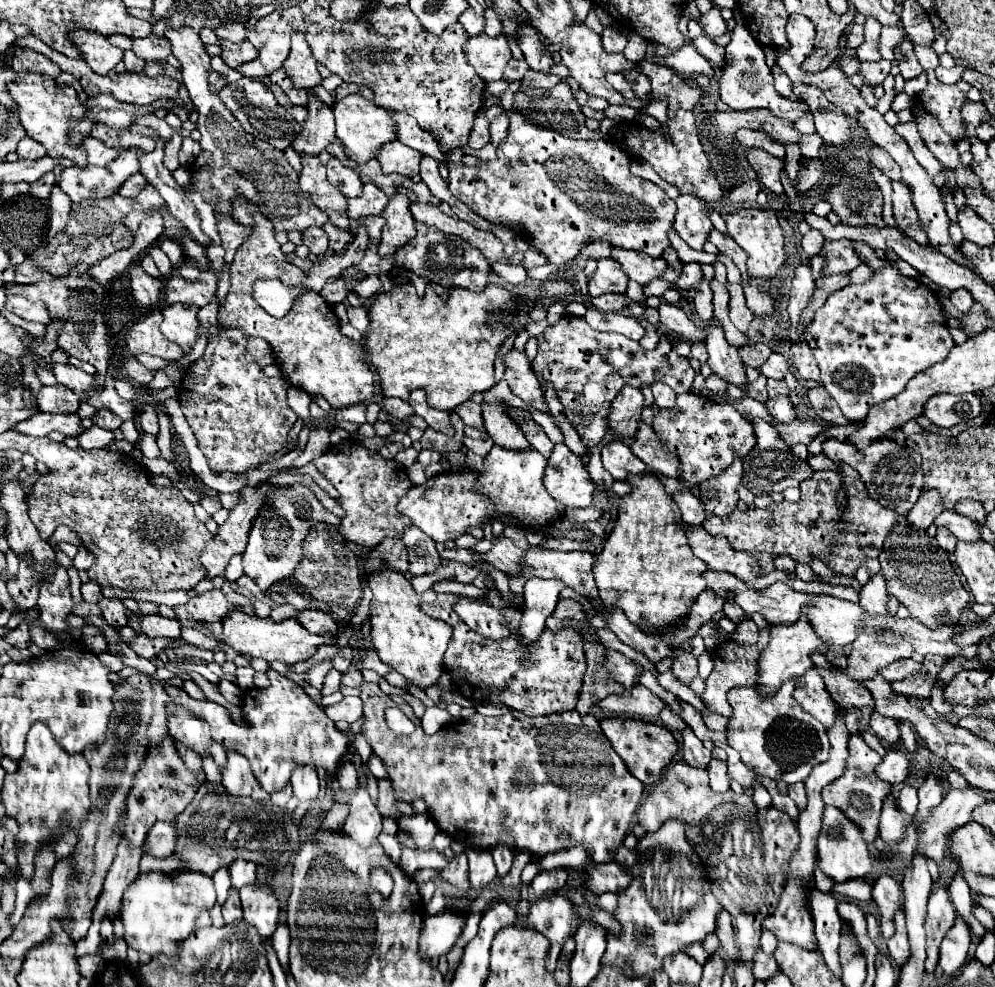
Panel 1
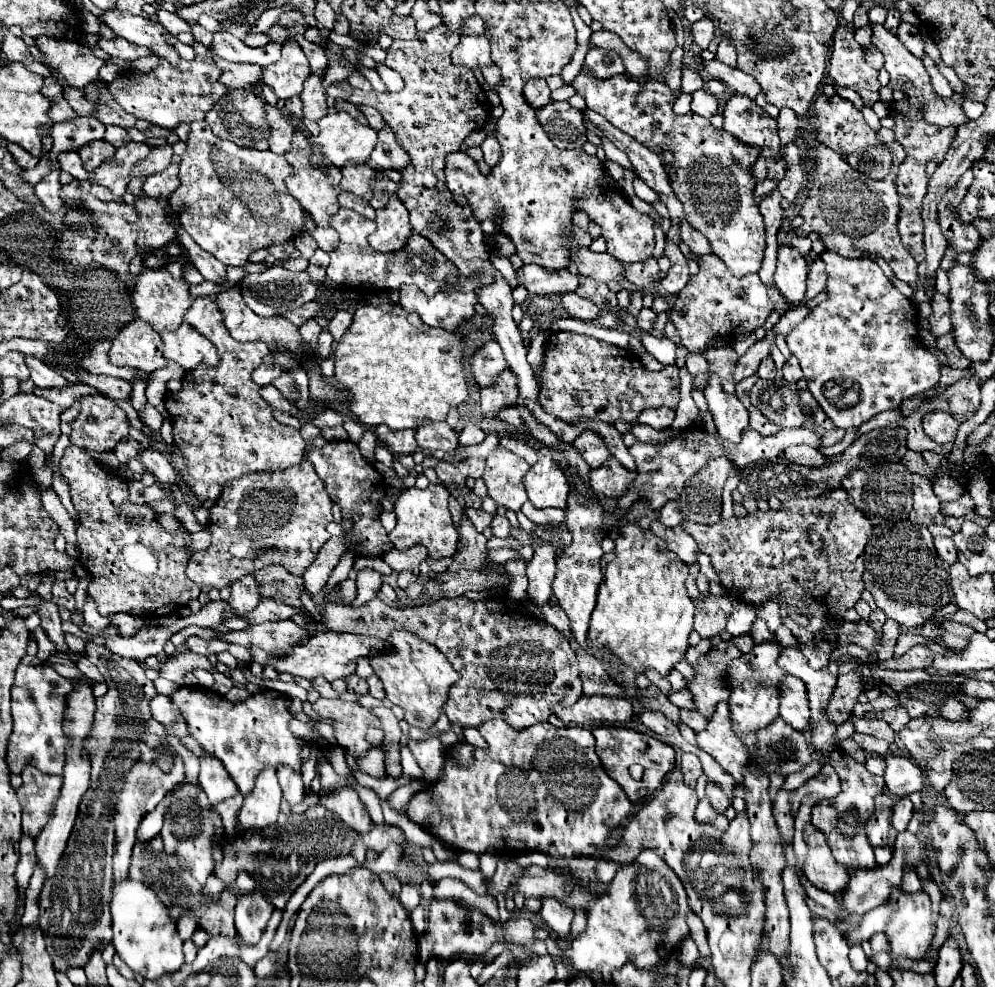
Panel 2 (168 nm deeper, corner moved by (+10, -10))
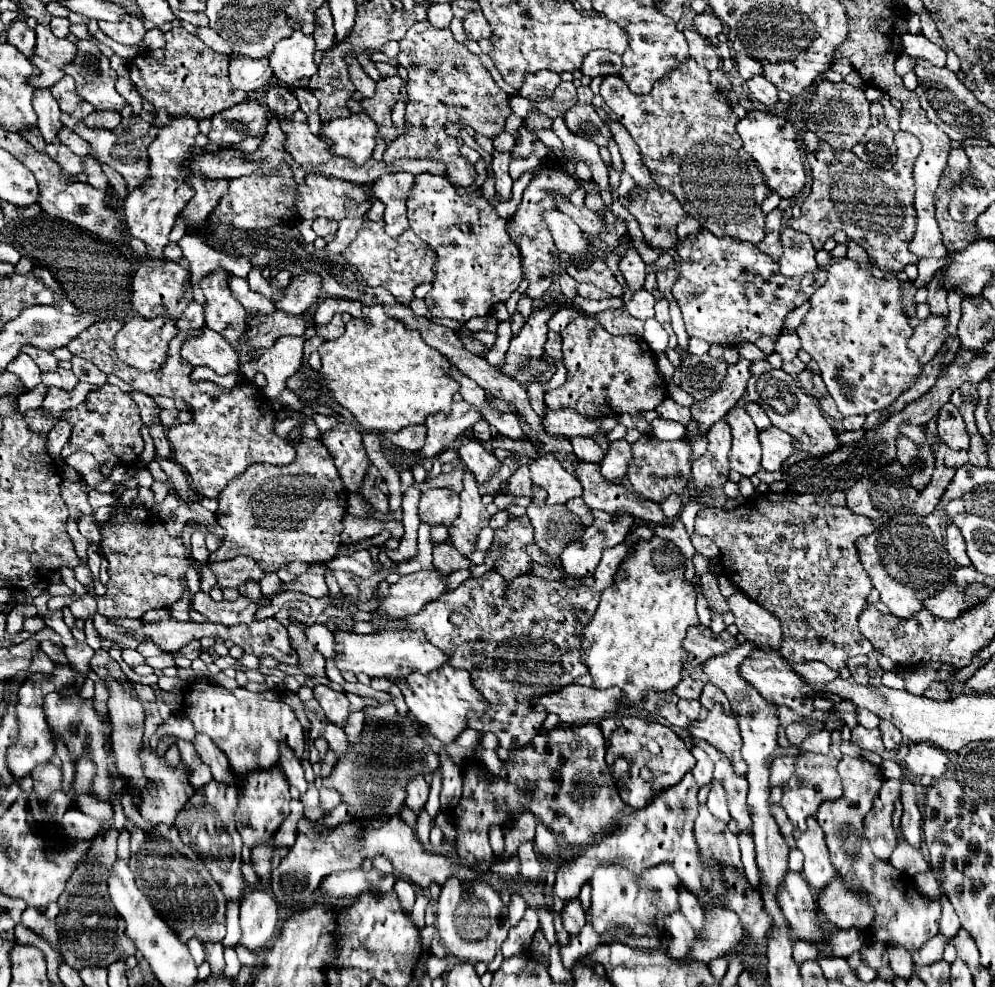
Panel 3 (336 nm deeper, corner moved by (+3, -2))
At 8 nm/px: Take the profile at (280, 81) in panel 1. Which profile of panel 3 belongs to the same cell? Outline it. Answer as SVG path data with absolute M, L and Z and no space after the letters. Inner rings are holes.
M303 87L293 89L293 93L295 93L297 101L299 101L301 111L305 111L305 115L309 117L309 125L321 125L321 121L317 117L317 105L319 103L315 103L315 95L309 89L303 89Z

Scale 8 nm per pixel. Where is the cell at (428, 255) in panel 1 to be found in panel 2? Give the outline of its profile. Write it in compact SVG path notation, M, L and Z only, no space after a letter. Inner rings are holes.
M338 209L332 217L332 227L340 235L338 247L330 253L330 265L326 275L338 285L348 285L352 289L400 289L402 285L416 285L426 295L436 295L446 285L454 285L458 279L458 269L450 263L426 237L414 233L406 243L406 249L398 253L374 253L368 243L368 236L376 229L373 220L364 219L362 215L350 209ZM336 217L336 223L334 223Z

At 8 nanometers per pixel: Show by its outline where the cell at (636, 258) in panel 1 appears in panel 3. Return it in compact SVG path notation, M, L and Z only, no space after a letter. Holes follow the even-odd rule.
M549 211L545 213L545 221L549 225L549 231L553 233L555 245L559 251L567 257L581 257L591 251L589 241L583 237L583 231L579 225L561 211Z

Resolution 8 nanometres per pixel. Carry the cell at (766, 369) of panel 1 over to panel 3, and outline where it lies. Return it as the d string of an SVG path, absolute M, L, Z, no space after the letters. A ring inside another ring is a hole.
M781 333L781 337L775 343L775 353L781 355L783 361L793 361L797 357L797 351L801 349L799 337L795 333Z

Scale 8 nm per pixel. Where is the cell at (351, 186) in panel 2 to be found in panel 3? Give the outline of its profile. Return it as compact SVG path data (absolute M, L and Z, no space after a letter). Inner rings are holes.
M321 173L307 175L305 177L305 185L299 185L297 191L299 191L297 209L299 209L302 221L297 222L295 225L307 243L313 243L317 239L317 235L312 230L315 217L327 217L327 219L341 221L345 217L345 199L353 199L353 201L359 203L359 201L365 201L365 197L369 195L369 189L365 185L353 183L353 181L345 181L345 179L337 179L337 177L327 177L327 175L321 175Z

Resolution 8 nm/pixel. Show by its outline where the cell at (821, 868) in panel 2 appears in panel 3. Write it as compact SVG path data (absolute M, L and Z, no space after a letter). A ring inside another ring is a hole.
M809 817L807 829L795 831L795 839L797 839L797 847L805 855L805 869L803 869L805 881L809 881L809 885L815 889L823 889L839 873L831 865L825 835L823 835L823 829L817 825L817 819Z

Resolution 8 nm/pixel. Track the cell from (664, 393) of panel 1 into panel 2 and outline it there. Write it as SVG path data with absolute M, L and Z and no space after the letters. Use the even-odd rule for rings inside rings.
M658 407L658 409L646 409L640 413L638 421L644 423L644 425L650 425L652 429L658 429L658 431L664 431L672 425L676 413L672 409L666 409L666 407Z

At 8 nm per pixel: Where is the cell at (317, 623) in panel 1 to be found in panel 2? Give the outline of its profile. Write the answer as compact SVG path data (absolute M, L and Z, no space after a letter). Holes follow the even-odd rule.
M288 619L288 621L268 621L260 625L248 625L242 631L222 633L218 635L218 639L244 647L256 645L260 649L266 649L266 653L280 657L291 653L302 635L308 635L308 631Z

